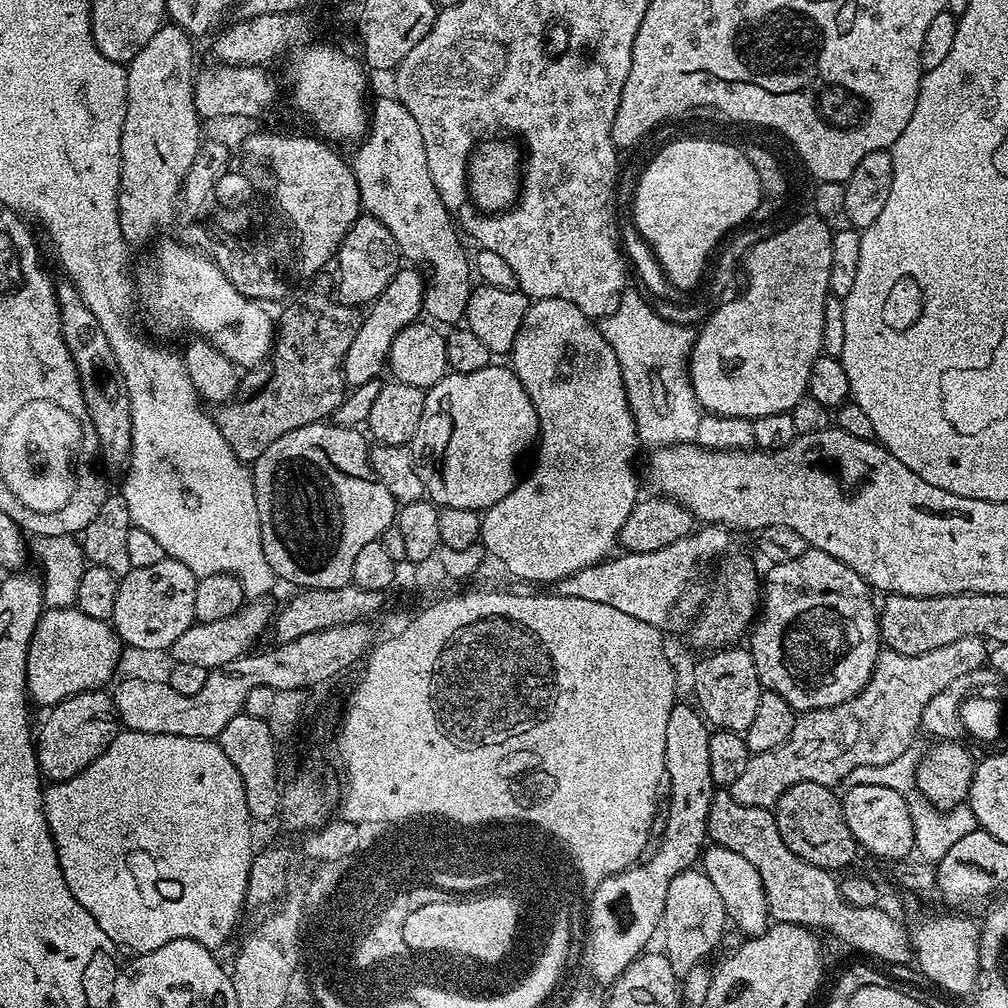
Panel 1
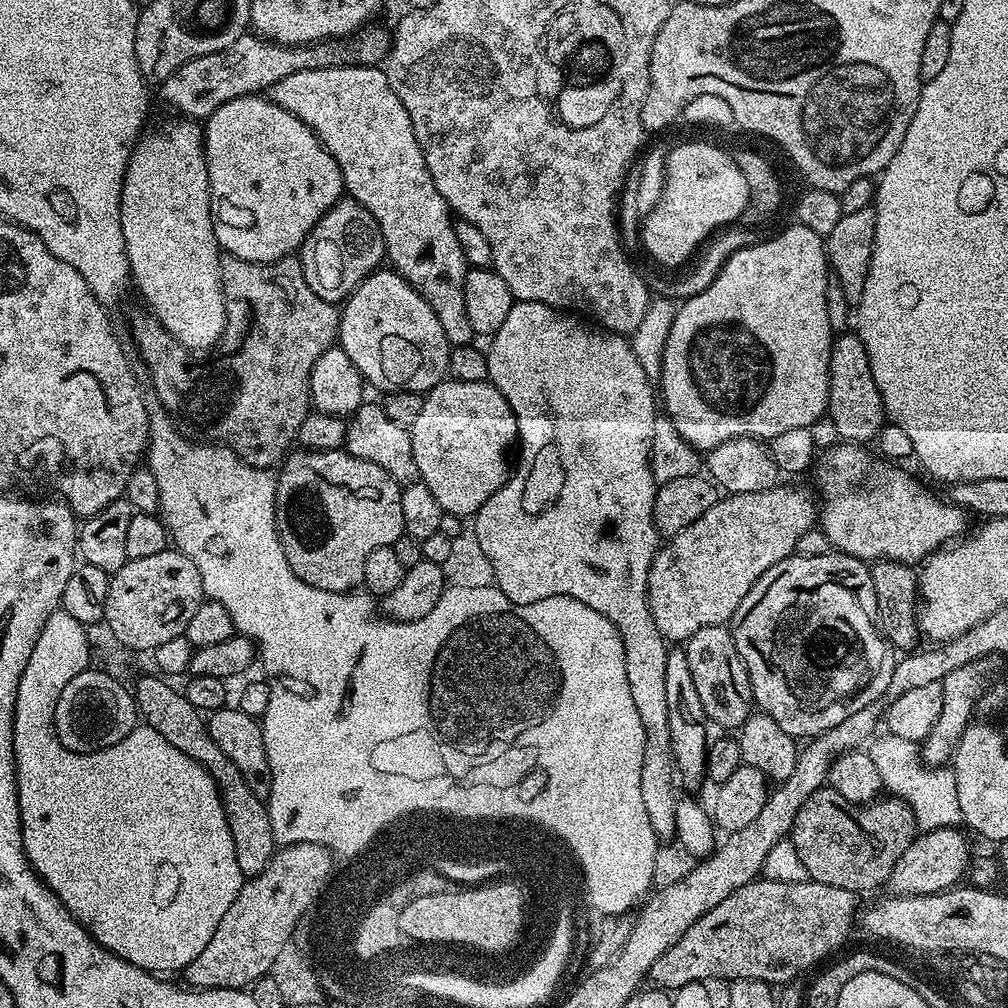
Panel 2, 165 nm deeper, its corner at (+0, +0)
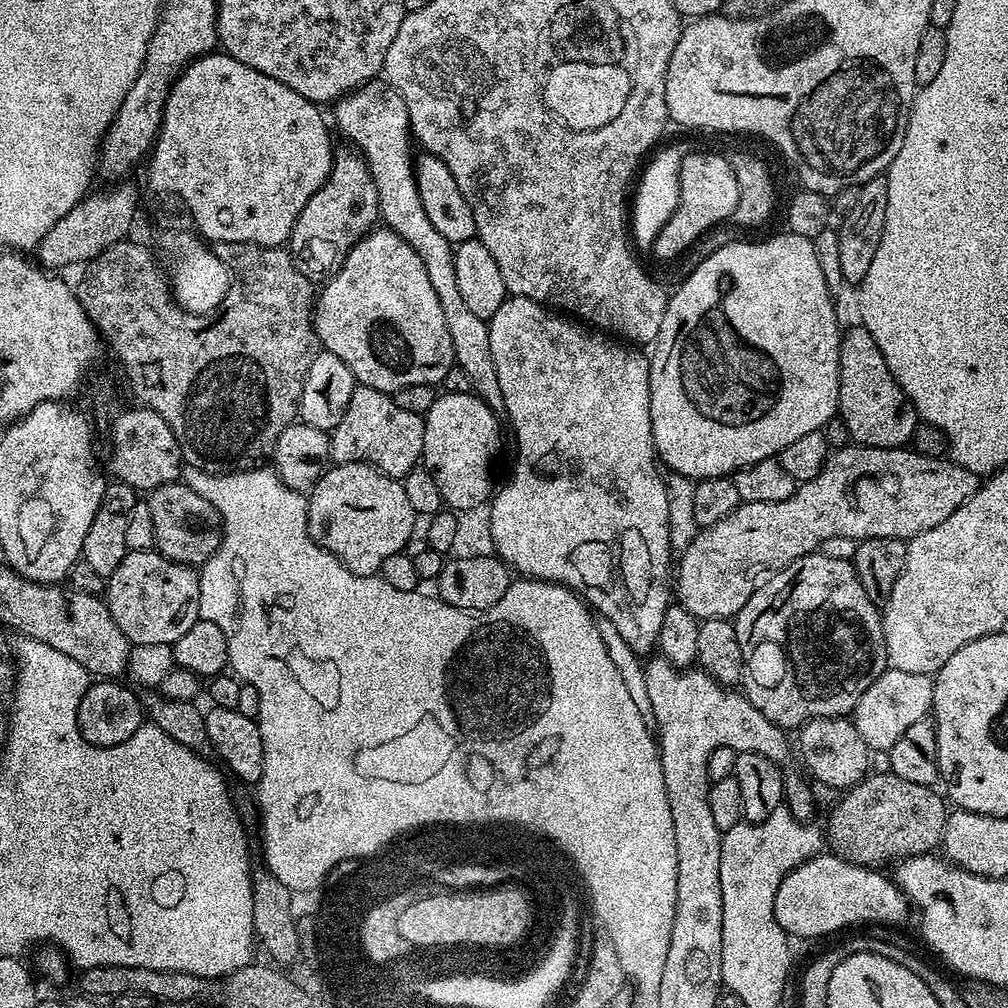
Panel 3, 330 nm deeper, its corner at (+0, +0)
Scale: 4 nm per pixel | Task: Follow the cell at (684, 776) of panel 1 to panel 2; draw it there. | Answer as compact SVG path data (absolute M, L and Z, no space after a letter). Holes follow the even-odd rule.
M680 646L669 649L666 660L666 702L669 711L670 740L673 750L673 762L678 773L679 783L685 784L685 789L694 790L700 783L705 783L704 767L706 754L710 743L708 736L708 719L695 689L691 677L689 662L686 659L684 648ZM708 727L708 728L707 728Z

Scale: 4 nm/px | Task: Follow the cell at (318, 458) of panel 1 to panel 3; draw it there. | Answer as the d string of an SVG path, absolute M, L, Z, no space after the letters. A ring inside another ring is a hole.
M333 463L320 475L316 485L307 493L308 498L308 536L320 548L337 556L350 570L359 576L375 576L379 573L382 562L390 554L398 554L409 546L408 539L416 528L418 517L416 511L406 499L406 490L397 477L386 473L371 464L337 464Z

